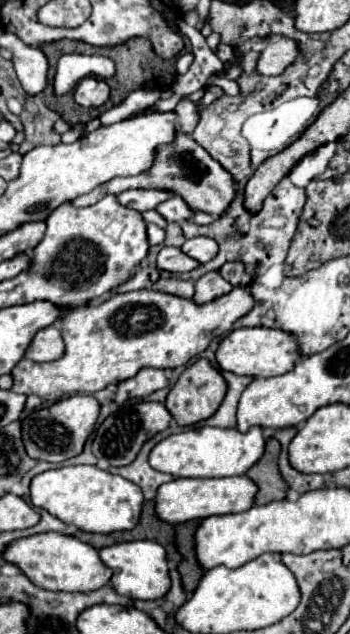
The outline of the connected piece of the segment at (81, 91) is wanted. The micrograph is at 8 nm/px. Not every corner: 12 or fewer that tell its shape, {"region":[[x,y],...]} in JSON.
{"region":[[86,77],[76,87],[74,100],[97,109],[109,101],[105,79]]}

